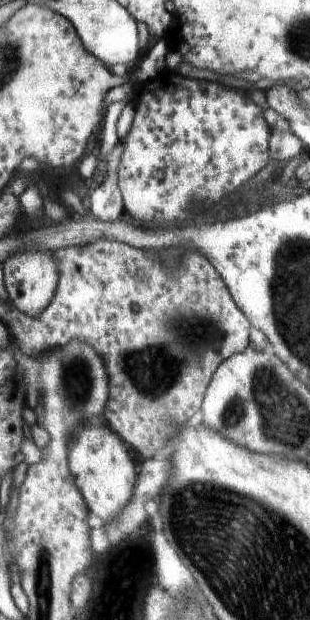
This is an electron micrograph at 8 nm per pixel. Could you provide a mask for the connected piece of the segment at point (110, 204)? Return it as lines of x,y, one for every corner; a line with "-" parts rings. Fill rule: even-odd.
126,137
120,139
110,152
110,155
107,157
105,178
99,187
96,187
89,196
91,215
103,222
113,222
124,218
125,207
117,184
117,169
123,145
126,145
126,139

